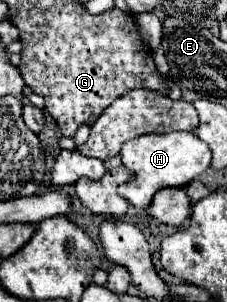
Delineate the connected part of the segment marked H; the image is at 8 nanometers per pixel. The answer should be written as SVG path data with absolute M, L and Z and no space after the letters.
M190 131L162 133L162 135L142 135L132 141L126 141L120 149L122 165L136 173L136 177L120 185L120 195L138 209L146 209L156 191L164 187L186 187L210 165L210 149L204 141Z

